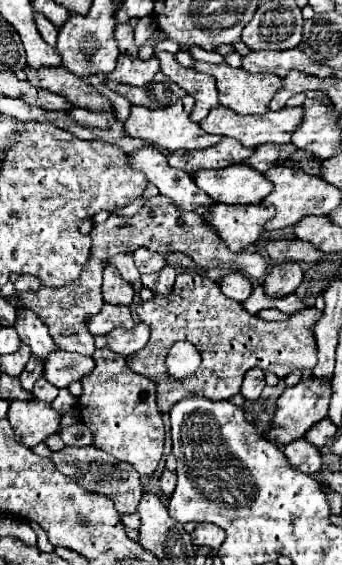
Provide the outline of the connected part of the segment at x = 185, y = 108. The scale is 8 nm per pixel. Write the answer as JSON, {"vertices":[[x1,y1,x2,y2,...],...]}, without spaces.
{"vertices":[[183,96,179,102,175,102,173,106,161,108,161,110,149,110,149,108,131,108,131,116,125,122,125,132,133,138,145,138,151,140,157,146,169,148,169,150,197,150,197,148,209,148,213,144,219,144,221,138,225,136,213,136,207,134,197,122,189,120,191,110,193,110,193,96]]}

